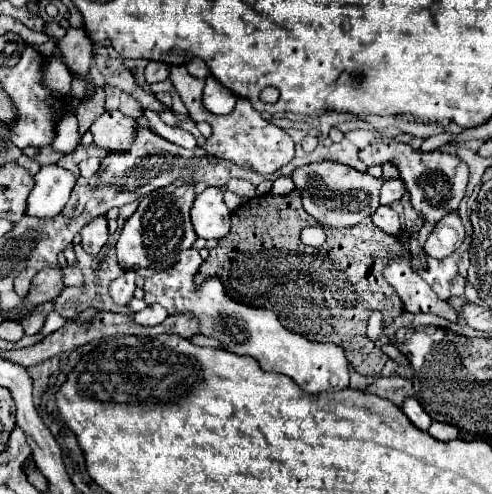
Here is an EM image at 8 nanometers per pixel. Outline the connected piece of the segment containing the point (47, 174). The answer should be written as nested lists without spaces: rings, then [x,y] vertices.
[[[45,165],[35,175],[35,187],[27,197],[27,215],[51,219],[61,213],[75,185],[73,173],[59,165]]]

